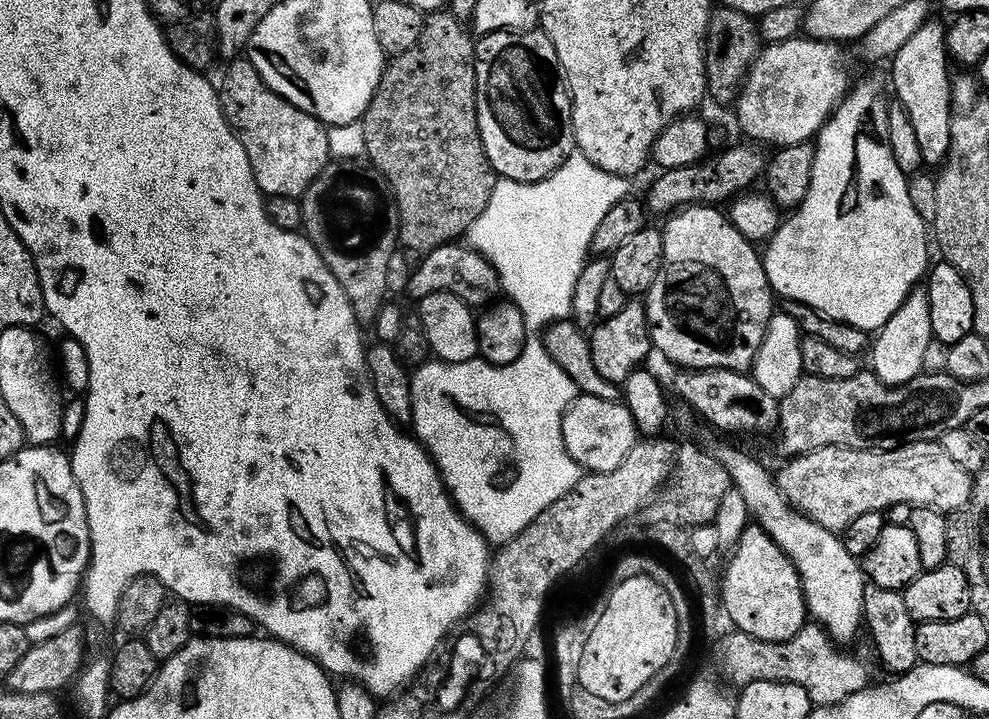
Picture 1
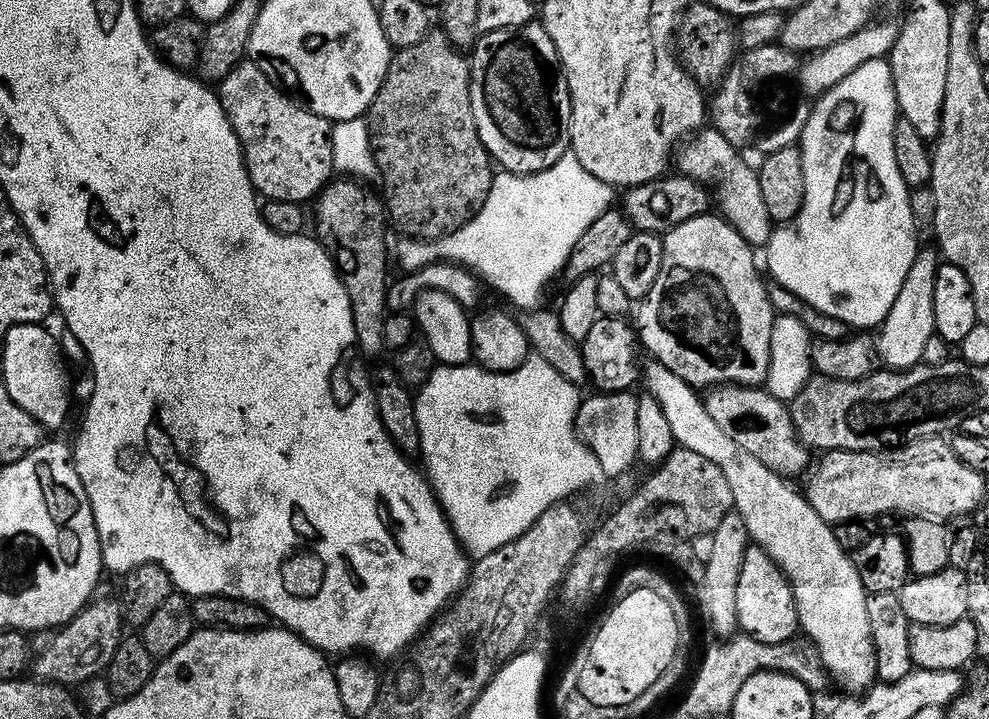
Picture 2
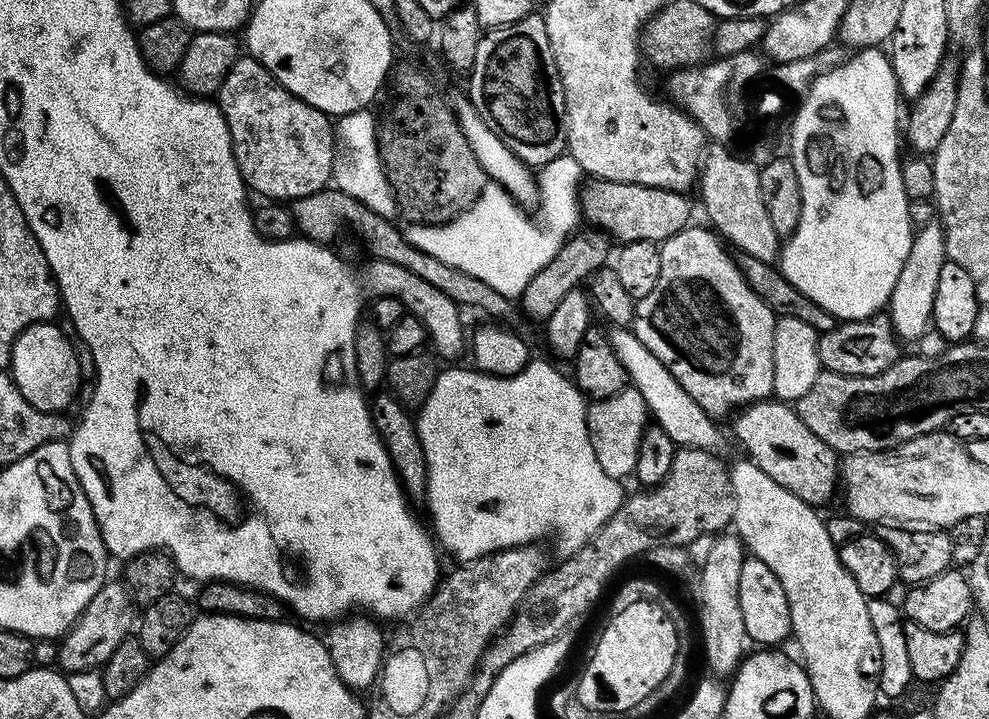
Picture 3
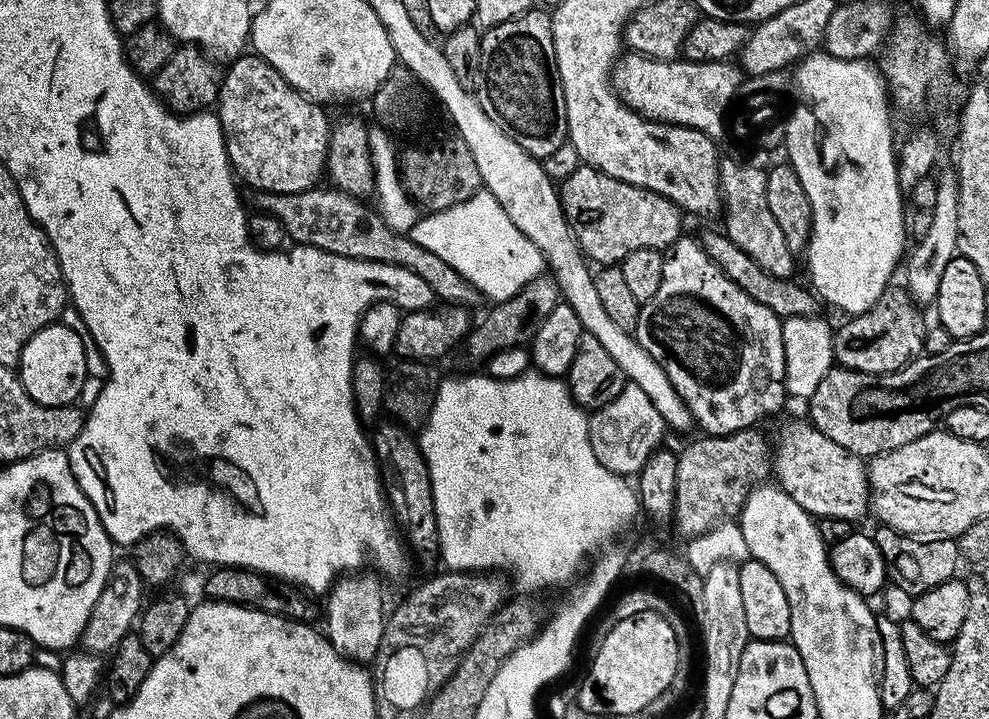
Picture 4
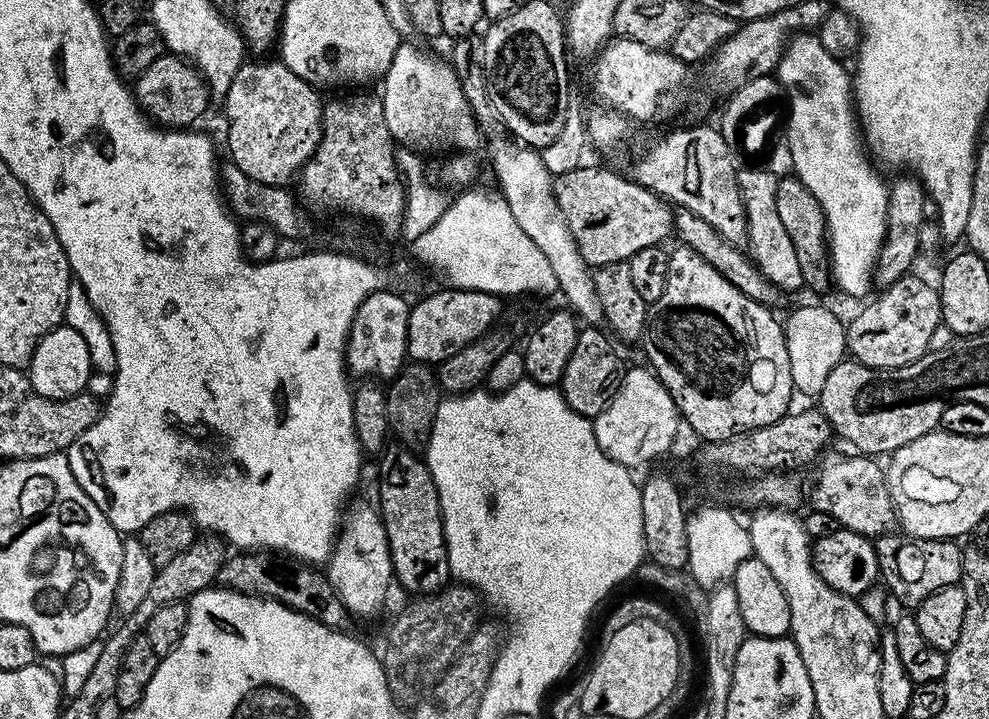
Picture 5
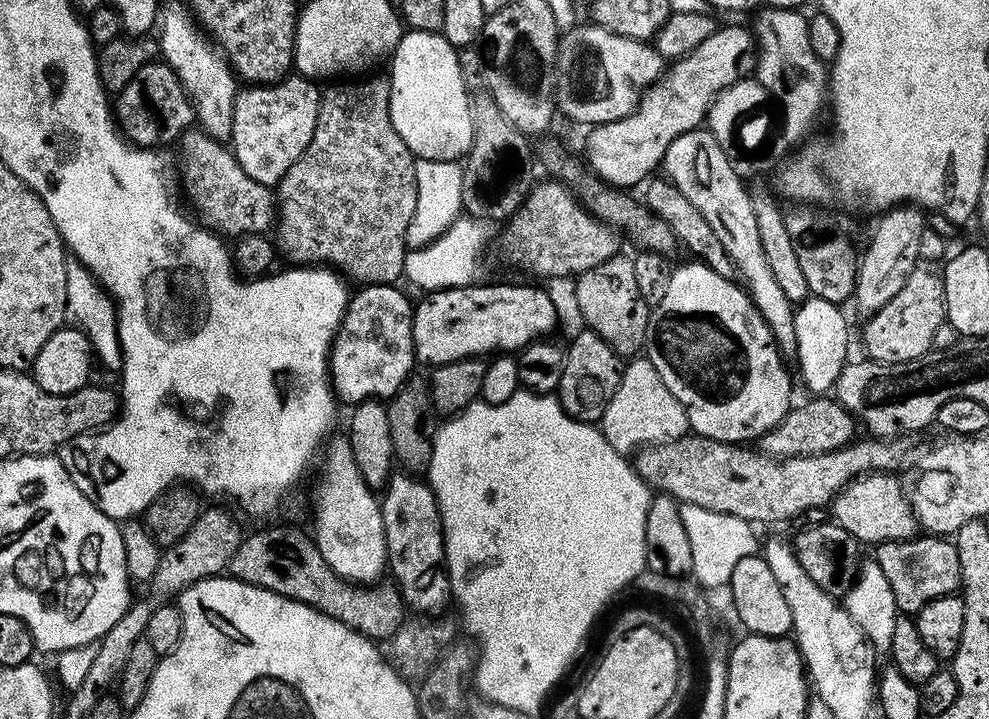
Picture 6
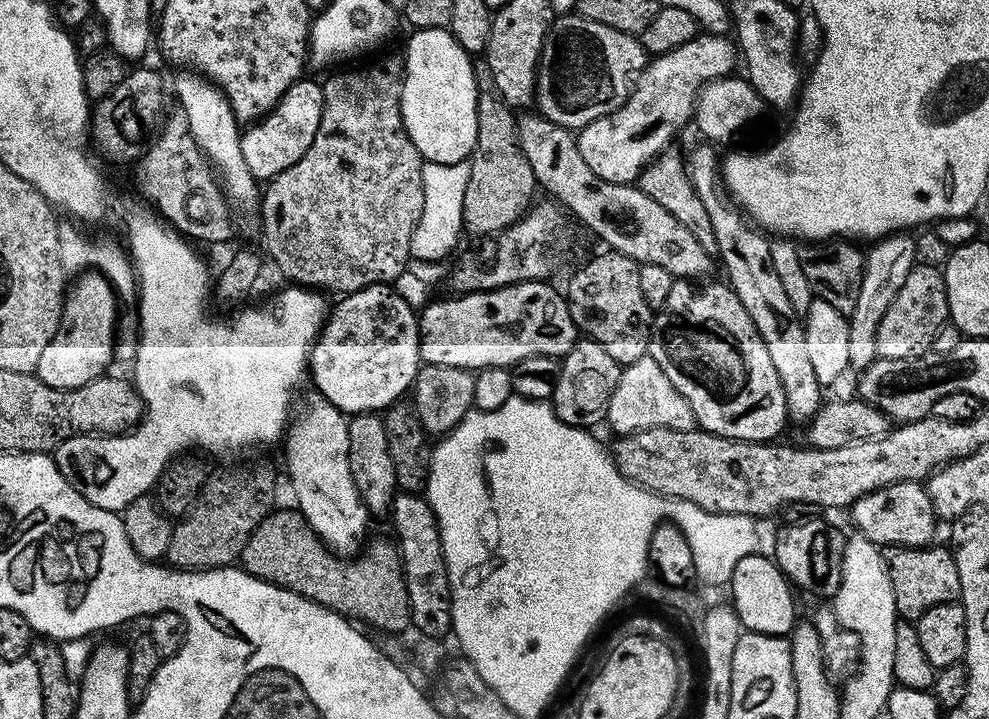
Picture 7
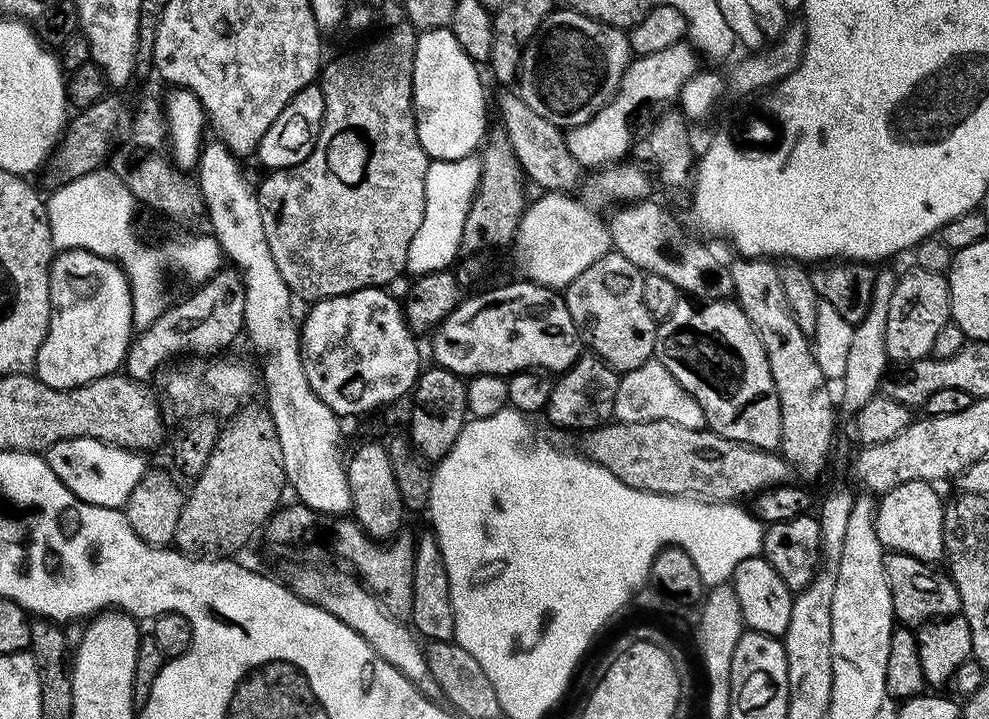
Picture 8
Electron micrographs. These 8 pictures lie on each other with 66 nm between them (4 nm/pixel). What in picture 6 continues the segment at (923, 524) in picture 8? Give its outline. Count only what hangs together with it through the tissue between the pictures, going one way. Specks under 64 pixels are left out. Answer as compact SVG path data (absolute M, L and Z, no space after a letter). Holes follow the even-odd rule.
M873 472L867 476L857 476L851 480L843 492L832 499L830 516L835 523L859 540L861 545L875 546L887 540L910 540L917 535L916 515L908 501L908 492L896 481L895 475Z

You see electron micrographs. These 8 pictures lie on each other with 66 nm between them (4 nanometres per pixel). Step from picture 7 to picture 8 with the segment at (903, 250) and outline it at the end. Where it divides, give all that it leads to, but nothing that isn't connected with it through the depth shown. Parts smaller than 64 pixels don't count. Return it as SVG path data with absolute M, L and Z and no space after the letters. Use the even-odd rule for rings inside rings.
M877 271L874 282L874 294L870 302L870 310L862 322L858 322L852 329L850 338L850 350L846 361L846 374L842 378L844 389L838 392L838 400L844 403L844 408L848 414L856 413L859 408L866 406L870 398L880 392L880 381L884 378L884 373L890 367L890 361L886 354L886 314L890 314L890 298L894 298L894 286L898 276L894 271Z

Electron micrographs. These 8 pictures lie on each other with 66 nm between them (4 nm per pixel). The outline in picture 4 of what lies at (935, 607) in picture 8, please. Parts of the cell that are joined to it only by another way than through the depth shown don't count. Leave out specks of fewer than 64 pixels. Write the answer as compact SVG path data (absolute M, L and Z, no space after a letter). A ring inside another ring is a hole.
M880 526L877 529L877 532L874 532L874 539L878 550L882 550L882 558L886 562L888 584L900 592L905 592L908 598L926 594L926 590L934 590L934 586L942 586L942 582L957 575L956 567L962 564L962 557L960 545L955 539L907 536L891 526Z

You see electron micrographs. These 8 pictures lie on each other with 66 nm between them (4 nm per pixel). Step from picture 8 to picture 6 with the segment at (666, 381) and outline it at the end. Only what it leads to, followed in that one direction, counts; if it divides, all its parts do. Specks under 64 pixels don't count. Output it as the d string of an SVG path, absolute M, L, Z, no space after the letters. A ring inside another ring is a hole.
M632 358L625 363L622 382L618 382L618 390L614 390L614 398L610 398L610 406L606 406L598 427L606 442L622 454L635 454L649 444L679 440L689 431L682 402L666 390L666 382L658 378L658 370L654 370L647 358Z

